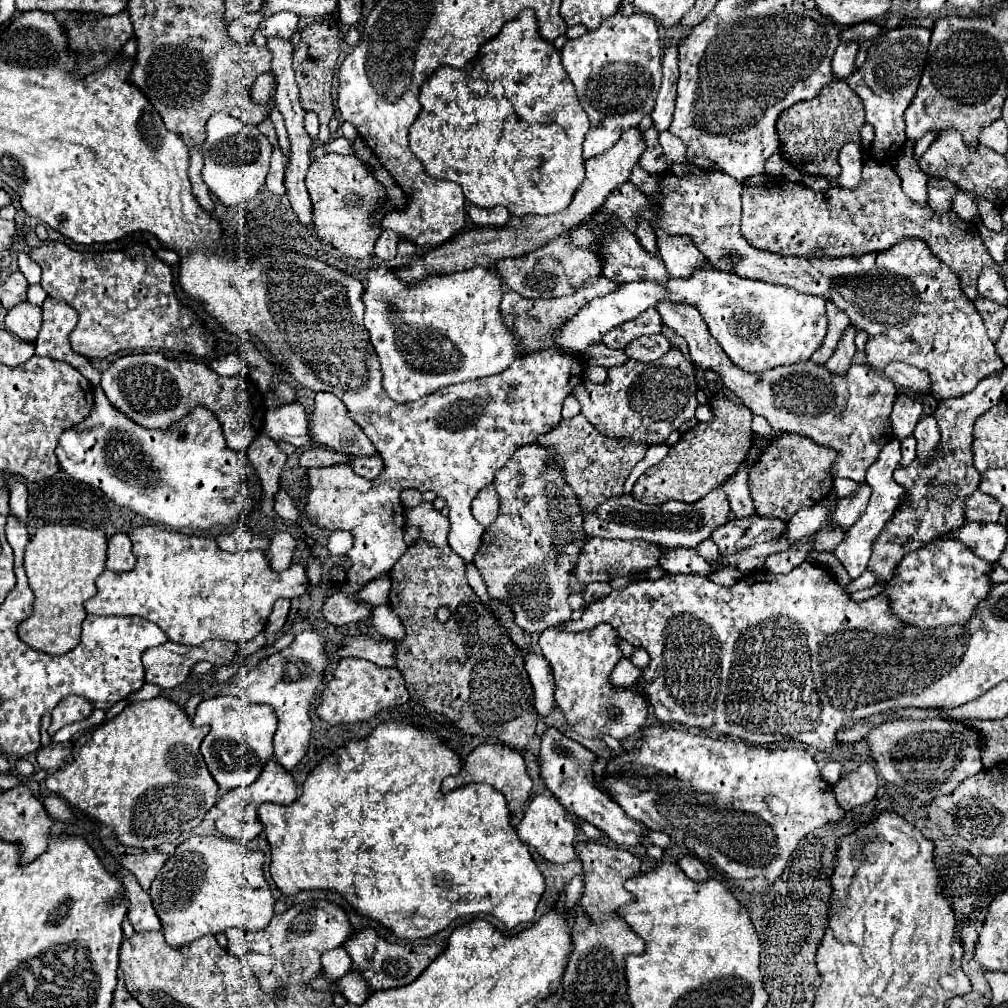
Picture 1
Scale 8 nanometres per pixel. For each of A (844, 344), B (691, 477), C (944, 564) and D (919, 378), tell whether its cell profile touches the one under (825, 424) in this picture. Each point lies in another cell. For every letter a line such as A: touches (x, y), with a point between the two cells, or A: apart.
A: touches (838, 372)
B: touches (748, 408)
C: apart
D: touches (890, 380)

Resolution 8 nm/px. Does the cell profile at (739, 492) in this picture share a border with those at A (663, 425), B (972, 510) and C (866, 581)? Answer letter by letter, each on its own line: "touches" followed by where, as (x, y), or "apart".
A: apart
B: apart
C: apart

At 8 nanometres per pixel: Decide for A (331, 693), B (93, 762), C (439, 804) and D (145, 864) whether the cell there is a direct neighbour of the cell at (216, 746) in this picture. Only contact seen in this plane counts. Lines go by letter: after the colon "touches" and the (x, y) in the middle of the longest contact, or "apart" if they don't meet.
A: apart
B: touches (201, 751)
C: touches (254, 780)
D: apart

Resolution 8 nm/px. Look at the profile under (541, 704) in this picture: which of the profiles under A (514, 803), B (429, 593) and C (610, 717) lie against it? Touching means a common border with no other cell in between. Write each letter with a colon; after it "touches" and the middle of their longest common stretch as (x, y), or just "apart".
A: apart
B: touches (531, 686)
C: touches (553, 677)

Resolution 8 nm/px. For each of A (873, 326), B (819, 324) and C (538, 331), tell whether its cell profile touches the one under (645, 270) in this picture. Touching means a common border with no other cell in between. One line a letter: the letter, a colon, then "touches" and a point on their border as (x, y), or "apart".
A: touches (608, 218)
B: touches (645, 279)
C: touches (610, 278)

